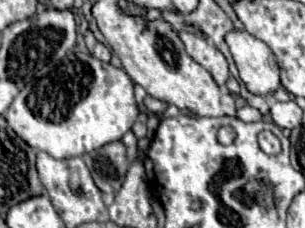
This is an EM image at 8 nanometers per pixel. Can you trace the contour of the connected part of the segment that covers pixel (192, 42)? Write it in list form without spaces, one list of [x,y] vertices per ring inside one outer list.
[[[180,32],[180,40],[184,42],[186,52],[212,74],[216,84],[224,86],[226,80],[230,78],[230,72],[228,72],[228,62],[222,56],[222,52],[218,52],[218,48],[208,44],[206,38],[190,34],[190,32]]]

